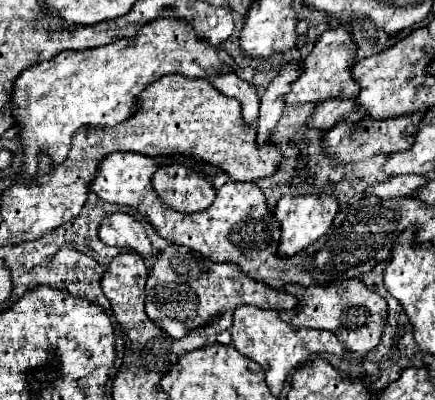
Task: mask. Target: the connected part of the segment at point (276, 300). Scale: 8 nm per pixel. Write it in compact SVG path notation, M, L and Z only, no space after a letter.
M168 244L160 252L146 282L146 314L172 338L182 338L186 332L208 324L212 318L240 304L254 304L262 310L280 312L296 308L296 302L296 296L246 276L236 264L216 264L178 244Z

